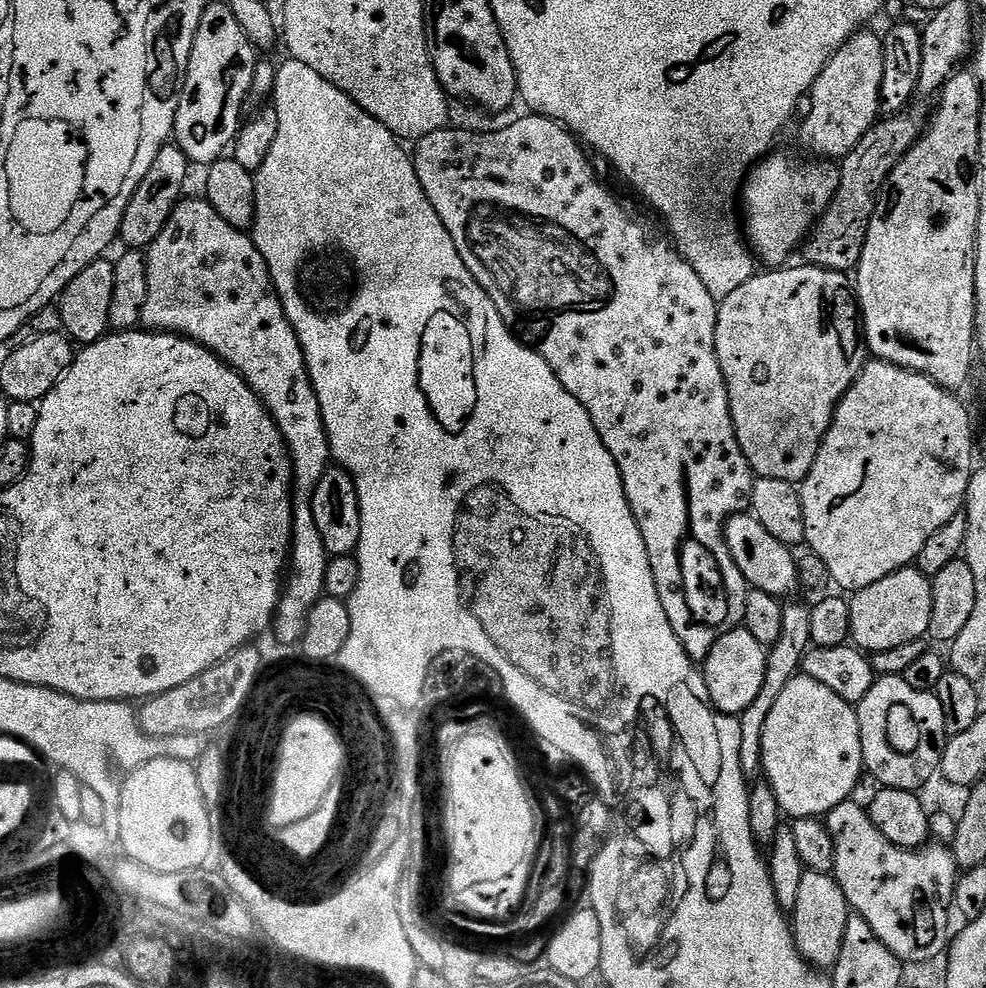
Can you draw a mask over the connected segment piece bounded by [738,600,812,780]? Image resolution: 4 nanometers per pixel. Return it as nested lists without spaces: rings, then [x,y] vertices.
[[[789,601],[784,604],[782,616],[782,633],[779,640],[769,649],[766,668],[766,679],[762,684],[762,691],[754,698],[754,702],[746,708],[739,716],[740,733],[742,734],[742,746],[739,747],[739,764],[742,766],[745,779],[756,780],[763,775],[763,764],[761,762],[762,752],[762,730],[765,728],[766,719],[774,708],[775,702],[786,683],[799,673],[803,665],[804,655],[810,650],[812,639],[811,614],[812,609],[806,603]]]

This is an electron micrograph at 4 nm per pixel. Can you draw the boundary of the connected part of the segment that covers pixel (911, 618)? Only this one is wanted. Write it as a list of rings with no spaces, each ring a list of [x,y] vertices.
[[[909,566],[898,570],[894,574],[890,574],[886,578],[882,578],[878,582],[874,582],[874,586],[866,586],[861,592],[855,593],[850,600],[850,630],[852,635],[850,637],[851,643],[859,648],[865,654],[874,652],[881,652],[882,650],[894,650],[894,646],[906,646],[906,642],[914,642],[915,640],[924,640],[928,636],[928,627],[930,626],[930,614],[934,610],[934,594],[932,593],[932,582],[929,577],[920,573],[919,568]]]

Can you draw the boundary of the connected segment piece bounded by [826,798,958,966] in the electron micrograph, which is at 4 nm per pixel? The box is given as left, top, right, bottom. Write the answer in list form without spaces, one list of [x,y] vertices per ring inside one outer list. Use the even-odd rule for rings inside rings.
[[[852,798],[844,804],[834,806],[834,810],[827,814],[826,823],[830,838],[834,838],[834,875],[838,886],[842,886],[842,894],[846,894],[849,909],[855,915],[866,918],[866,922],[870,922],[870,930],[874,930],[874,934],[882,938],[886,950],[893,952],[905,965],[928,964],[939,956],[941,959],[950,944],[948,911],[951,913],[954,908],[958,875],[951,847],[944,845],[943,848],[940,844],[934,845],[935,843],[919,850],[894,846],[894,842],[887,840],[882,830],[874,826],[867,811],[861,805],[859,808]]]

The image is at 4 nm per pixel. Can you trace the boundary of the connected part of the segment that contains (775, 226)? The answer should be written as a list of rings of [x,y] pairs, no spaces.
[[[776,155],[759,161],[742,185],[742,216],[746,221],[746,232],[755,255],[763,263],[765,260],[768,266],[783,265],[787,261],[784,259],[803,245],[816,221],[828,209],[840,181],[835,163],[816,162],[820,164],[800,164],[792,168],[786,157]]]

